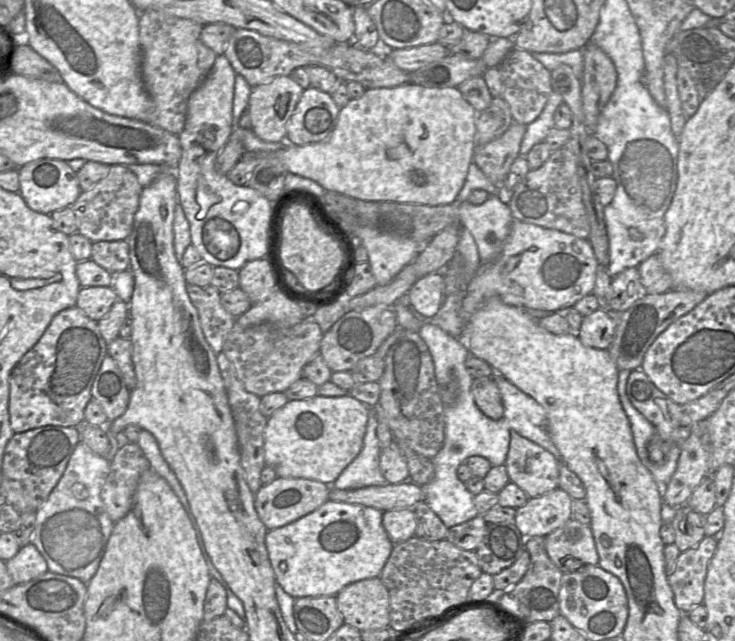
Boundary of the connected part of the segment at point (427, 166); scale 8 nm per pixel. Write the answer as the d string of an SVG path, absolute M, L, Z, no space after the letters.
M407 83L393 88L372 88L340 108L337 124L324 141L303 146L287 145L260 155L275 155L288 172L311 179L326 191L355 199L430 206L452 204L473 161L477 115L457 87L433 88Z

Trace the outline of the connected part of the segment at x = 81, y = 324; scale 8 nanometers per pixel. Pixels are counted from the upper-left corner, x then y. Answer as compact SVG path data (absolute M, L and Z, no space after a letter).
M76 306L57 313L39 341L11 373L8 410L13 432L21 433L48 425L84 425L84 410L92 400L92 385L107 355L107 343L96 321Z

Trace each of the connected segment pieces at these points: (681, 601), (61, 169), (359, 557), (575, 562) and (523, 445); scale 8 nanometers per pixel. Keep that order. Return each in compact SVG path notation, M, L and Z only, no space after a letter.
M705 536L696 546L682 551L668 582L679 610L688 613L704 602L704 586L709 562L718 546L718 536Z
M44 158L29 162L19 171L19 194L27 206L35 212L50 215L71 205L81 194L77 172L64 160Z
M328 500L314 512L281 528L267 531L265 545L276 583L294 599L336 596L348 585L379 578L394 544L382 524L383 512L363 505Z
M569 519L545 537L545 549L562 573L598 565L599 556L590 525Z
M511 432L504 465L509 480L529 498L541 496L559 486L559 460L516 432Z

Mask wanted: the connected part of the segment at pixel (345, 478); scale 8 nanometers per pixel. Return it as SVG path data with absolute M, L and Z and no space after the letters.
M368 407L368 423L363 448L332 485L338 490L355 490L389 484L380 470L381 446L377 437L376 407Z

